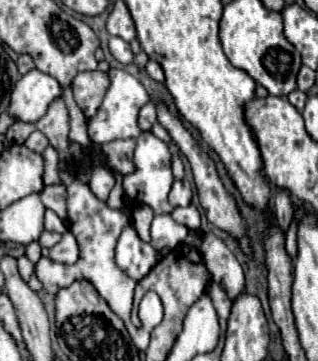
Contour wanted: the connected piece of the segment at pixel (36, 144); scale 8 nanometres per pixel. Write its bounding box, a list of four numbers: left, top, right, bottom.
[24,131,46,153]

